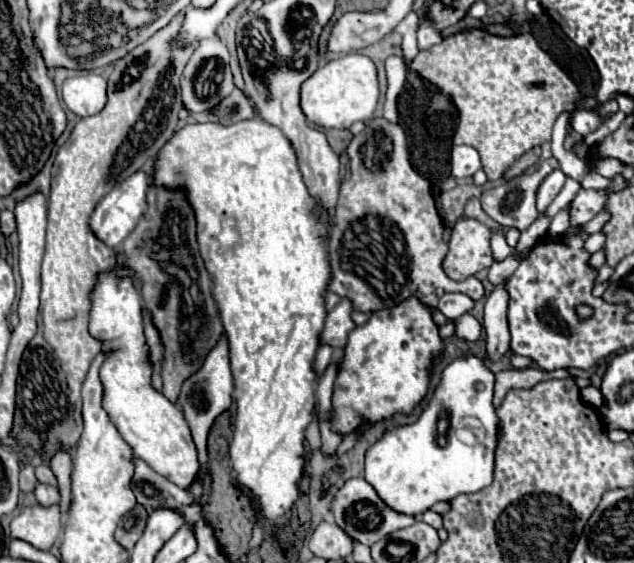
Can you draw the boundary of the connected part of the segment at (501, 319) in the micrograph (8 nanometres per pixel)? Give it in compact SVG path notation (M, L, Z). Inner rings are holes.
M505 282L497 284L493 292L485 298L485 332L487 332L487 352L491 360L499 360L509 352L509 328L507 328L507 304L509 296Z

